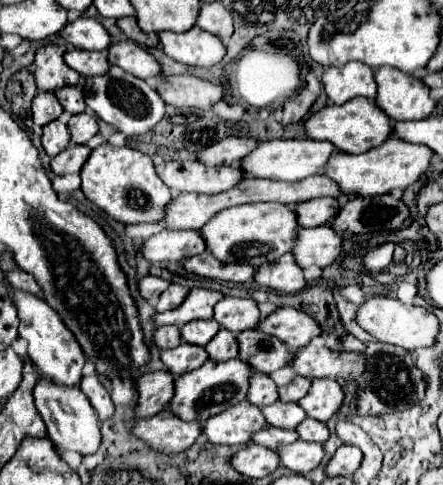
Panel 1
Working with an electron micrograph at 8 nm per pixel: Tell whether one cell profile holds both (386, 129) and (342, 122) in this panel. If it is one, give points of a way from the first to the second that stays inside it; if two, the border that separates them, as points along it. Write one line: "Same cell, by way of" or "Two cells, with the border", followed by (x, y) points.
Same cell, by way of (360, 129)

